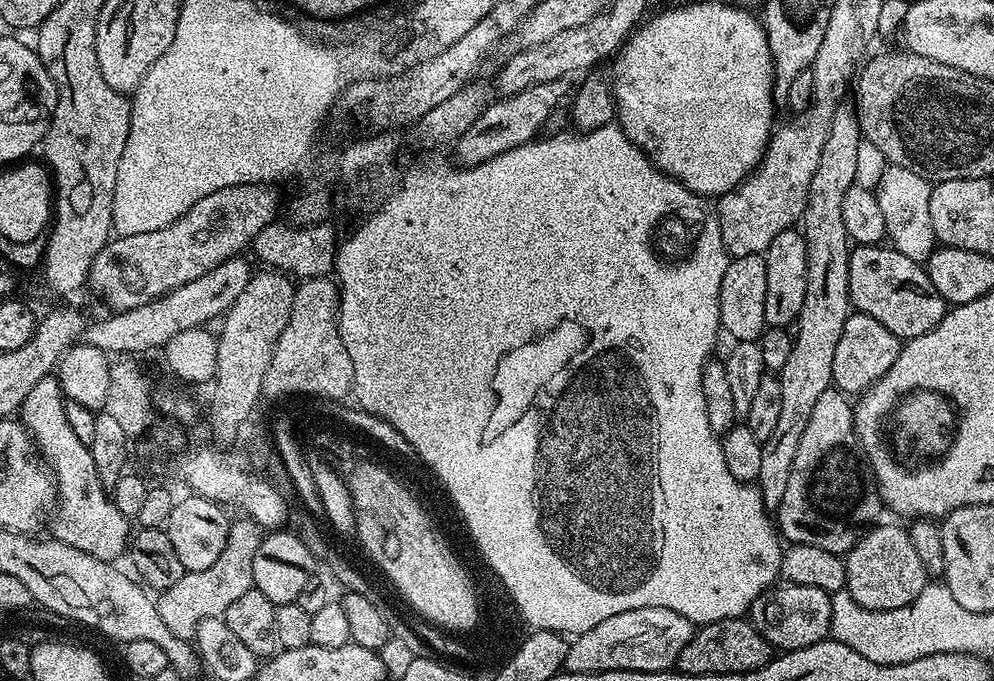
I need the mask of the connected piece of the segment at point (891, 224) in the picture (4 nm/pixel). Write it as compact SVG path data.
M885 167L878 187L875 189L878 206L882 206L884 231L891 247L900 251L904 260L927 261L928 255L937 247L934 226L930 222L930 194L933 185L927 176L921 176L912 168Z

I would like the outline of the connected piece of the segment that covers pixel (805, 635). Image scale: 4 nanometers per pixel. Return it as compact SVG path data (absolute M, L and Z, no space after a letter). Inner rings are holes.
M785 583L784 588L776 586L771 589L759 602L751 605L750 619L760 633L767 638L773 649L793 652L802 650L806 646L814 646L819 640L829 639L832 631L832 597L821 588L812 585L798 585Z

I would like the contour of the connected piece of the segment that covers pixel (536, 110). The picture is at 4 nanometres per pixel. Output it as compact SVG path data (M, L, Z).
M547 80L531 84L518 94L497 99L482 113L481 117L454 143L455 159L461 165L481 164L490 158L502 155L514 146L529 144L541 135L540 127L552 116L552 111L569 95L569 81Z

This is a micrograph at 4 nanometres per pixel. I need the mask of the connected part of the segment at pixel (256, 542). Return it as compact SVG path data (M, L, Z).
M249 520L233 521L228 527L226 548L207 570L187 572L174 586L165 589L158 598L157 608L172 633L189 641L196 635L200 622L210 617L223 617L227 606L242 598L254 586L254 557L264 537L259 524Z

